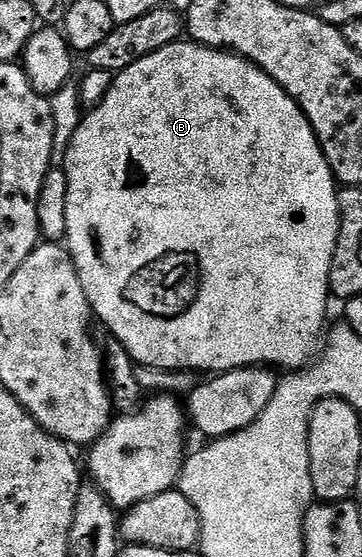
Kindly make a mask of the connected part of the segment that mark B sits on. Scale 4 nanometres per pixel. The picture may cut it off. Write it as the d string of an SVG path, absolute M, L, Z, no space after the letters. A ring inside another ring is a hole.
M182 39L155 51L146 57L140 57L131 67L127 67L113 78L106 97L100 105L90 108L82 116L75 131L74 137L67 147L63 170L67 179L67 203L66 203L66 235L65 241L73 262L75 271L79 275L79 283L83 283L83 291L89 300L89 306L93 308L93 316L98 322L101 321L110 329L112 340L118 341L128 351L138 366L150 365L153 369L198 369L201 375L216 375L218 373L229 373L233 369L252 369L254 367L272 367L277 371L296 371L313 364L315 358L323 348L323 334L327 329L325 316L329 313L329 276L331 275L331 263L335 255L335 247L339 239L339 227L341 226L341 212L339 211L339 182L333 175L333 168L327 163L327 159L321 150L319 139L311 127L311 123L305 118L305 113L296 105L258 65L252 61L238 57L235 53L211 49L208 45L198 45L192 39Z

